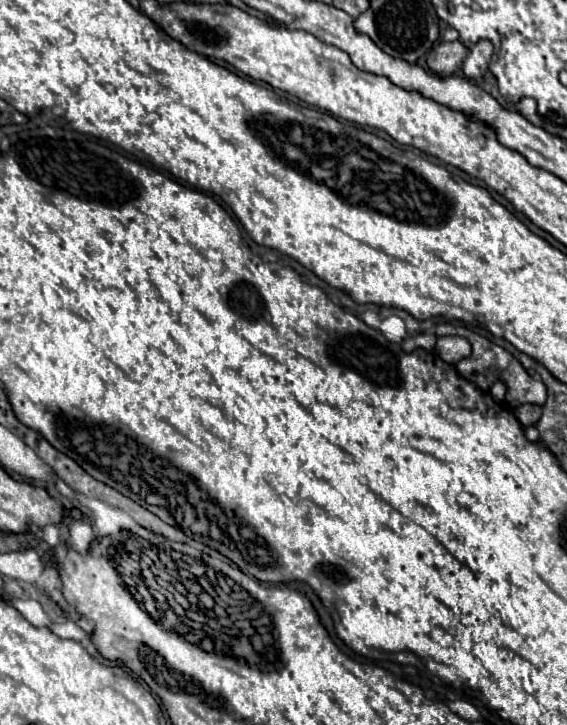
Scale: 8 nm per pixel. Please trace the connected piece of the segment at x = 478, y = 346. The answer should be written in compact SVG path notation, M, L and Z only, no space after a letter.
M440 323L440 325L436 327L436 335L458 335L458 337L468 339L468 343L472 345L472 353L456 365L458 373L460 373L464 379L476 383L476 385L478 385L480 389L484 389L484 391L490 389L496 381L502 381L502 383L508 387L506 401L508 401L512 407L520 407L520 405L526 405L526 403L544 405L544 401L546 401L546 387L544 387L544 383L538 381L538 379L534 379L534 377L530 377L530 375L526 373L526 369L524 369L506 349L502 349L500 345L488 341L488 339L482 337L482 335L476 335L474 331L462 327L462 325L454 325L454 323Z

